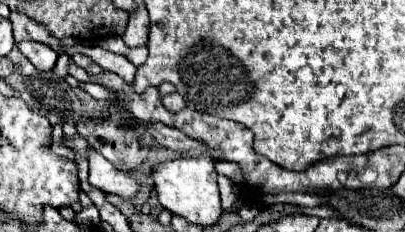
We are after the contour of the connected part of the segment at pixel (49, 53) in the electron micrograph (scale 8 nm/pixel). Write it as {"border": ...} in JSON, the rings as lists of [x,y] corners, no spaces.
{"border":[[[23,42],[17,44],[19,50],[23,52],[25,58],[31,60],[31,64],[39,70],[53,70],[55,62],[57,62],[57,52],[47,48],[45,44],[31,44],[31,42]]]}

